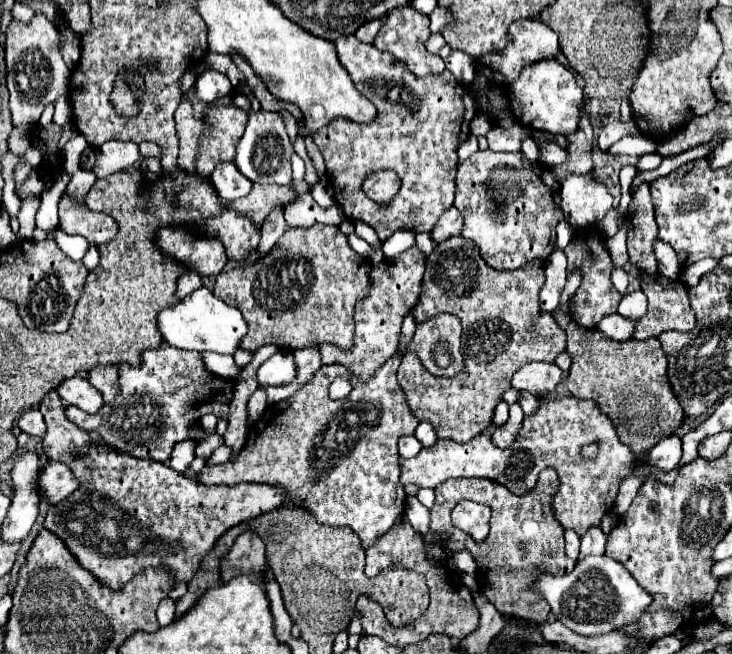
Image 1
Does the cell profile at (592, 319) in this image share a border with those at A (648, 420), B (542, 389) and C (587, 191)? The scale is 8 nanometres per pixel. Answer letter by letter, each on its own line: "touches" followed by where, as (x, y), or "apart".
A: touches (582, 325)
B: apart
C: touches (585, 226)

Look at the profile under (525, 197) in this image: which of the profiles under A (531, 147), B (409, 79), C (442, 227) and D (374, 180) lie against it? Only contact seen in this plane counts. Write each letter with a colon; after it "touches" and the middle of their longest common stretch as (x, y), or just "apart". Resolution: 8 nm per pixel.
A: touches (528, 159)
B: touches (454, 185)
C: touches (462, 216)
D: apart

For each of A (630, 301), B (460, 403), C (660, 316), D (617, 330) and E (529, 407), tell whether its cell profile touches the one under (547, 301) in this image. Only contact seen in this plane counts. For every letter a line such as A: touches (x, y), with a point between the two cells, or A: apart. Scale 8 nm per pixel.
A: apart
B: touches (540, 289)
C: apart
D: apart
E: apart

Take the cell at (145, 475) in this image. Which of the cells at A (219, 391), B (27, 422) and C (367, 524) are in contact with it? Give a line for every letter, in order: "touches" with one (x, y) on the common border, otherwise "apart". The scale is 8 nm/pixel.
A: touches (106, 443)
B: touches (43, 421)
C: touches (248, 482)

